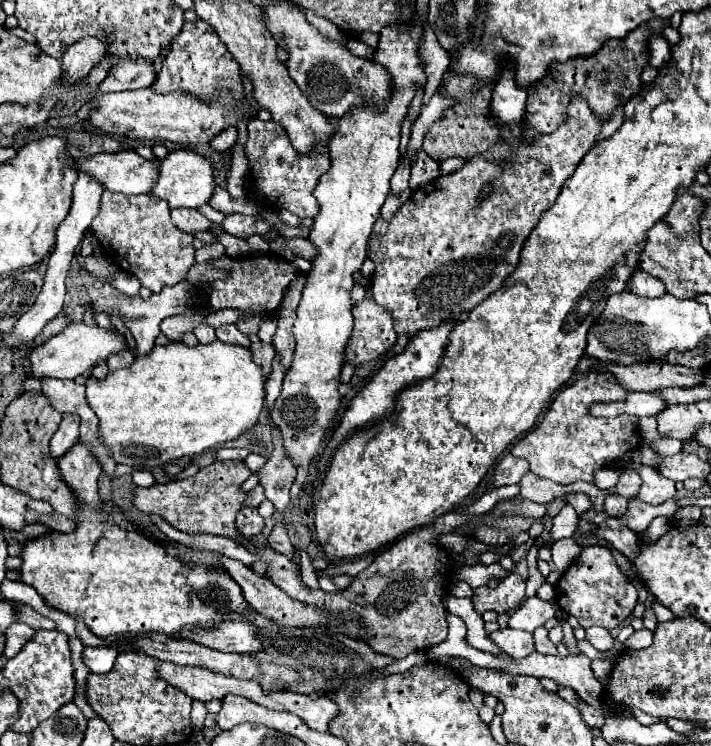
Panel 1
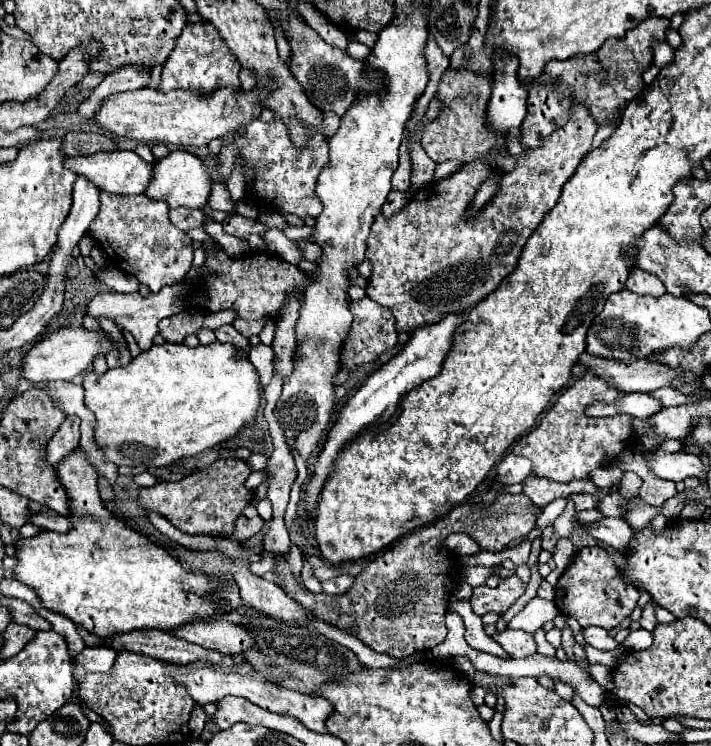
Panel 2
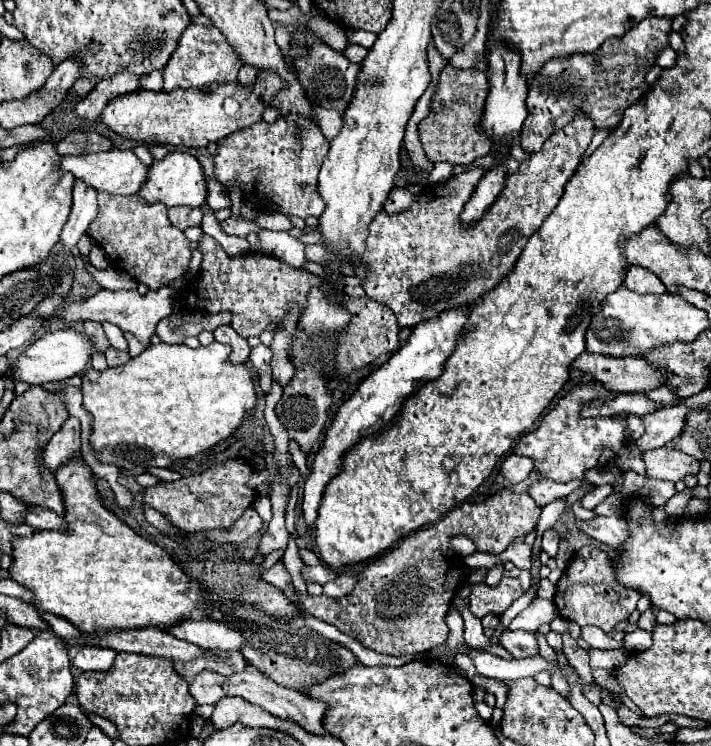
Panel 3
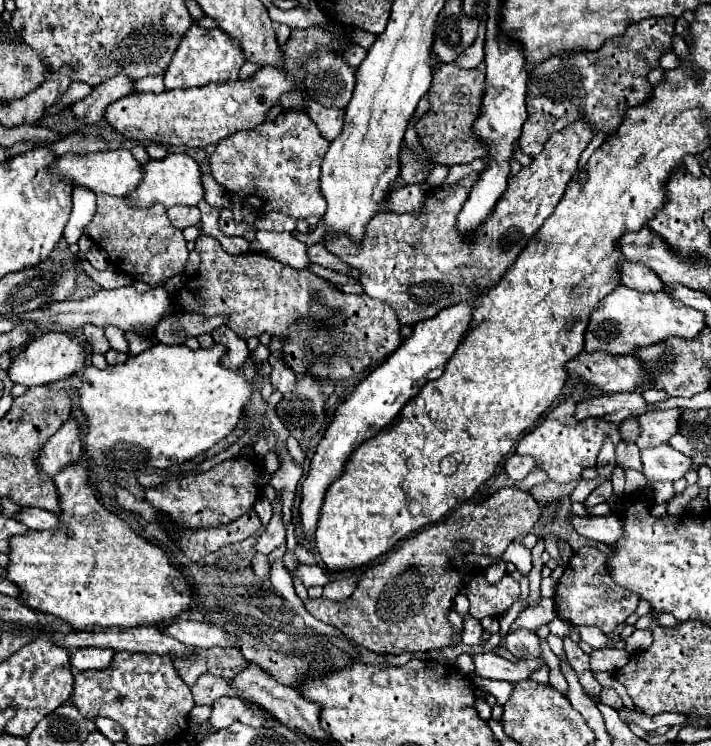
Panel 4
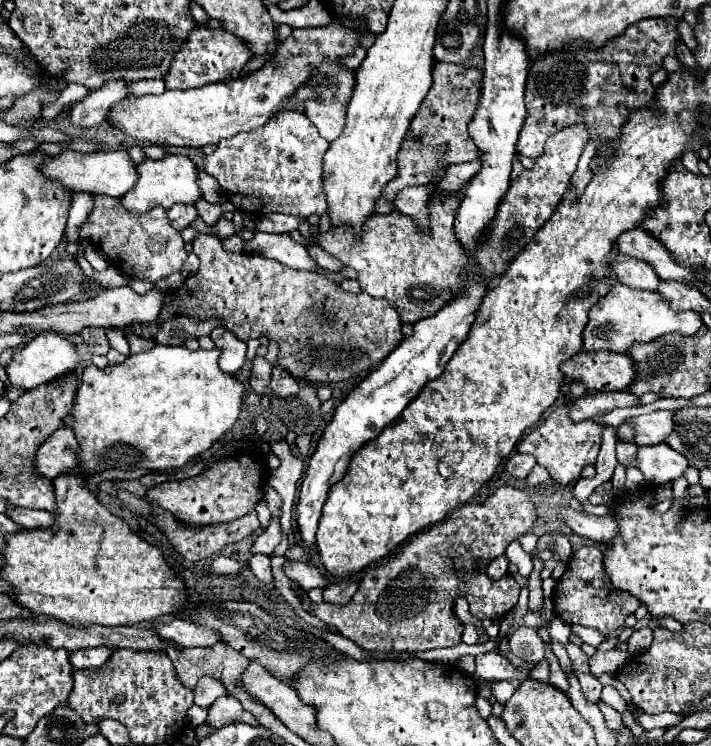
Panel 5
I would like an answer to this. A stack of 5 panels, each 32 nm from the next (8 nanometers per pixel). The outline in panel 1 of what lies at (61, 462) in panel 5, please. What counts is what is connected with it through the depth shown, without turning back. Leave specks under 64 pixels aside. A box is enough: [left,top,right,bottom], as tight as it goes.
[50,414,80,458]

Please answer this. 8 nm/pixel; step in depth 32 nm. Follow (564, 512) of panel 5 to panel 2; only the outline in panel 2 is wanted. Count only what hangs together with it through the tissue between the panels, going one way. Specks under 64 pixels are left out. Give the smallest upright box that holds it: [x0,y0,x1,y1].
[584,518,634,554]

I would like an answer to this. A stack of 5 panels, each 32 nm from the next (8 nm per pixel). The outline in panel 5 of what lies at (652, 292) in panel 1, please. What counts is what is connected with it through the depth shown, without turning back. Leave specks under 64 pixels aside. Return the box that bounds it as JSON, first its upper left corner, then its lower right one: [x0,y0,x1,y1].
[612,256,660,290]

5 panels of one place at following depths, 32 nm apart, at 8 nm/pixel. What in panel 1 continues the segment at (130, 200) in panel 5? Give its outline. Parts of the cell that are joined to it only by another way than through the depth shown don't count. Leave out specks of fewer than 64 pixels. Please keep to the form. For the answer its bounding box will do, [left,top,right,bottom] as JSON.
[152,150,214,208]

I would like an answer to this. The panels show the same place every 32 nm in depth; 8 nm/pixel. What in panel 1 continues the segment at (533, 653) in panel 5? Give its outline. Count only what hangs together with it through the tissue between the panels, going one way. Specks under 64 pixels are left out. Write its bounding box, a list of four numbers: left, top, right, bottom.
[488,628,534,658]

